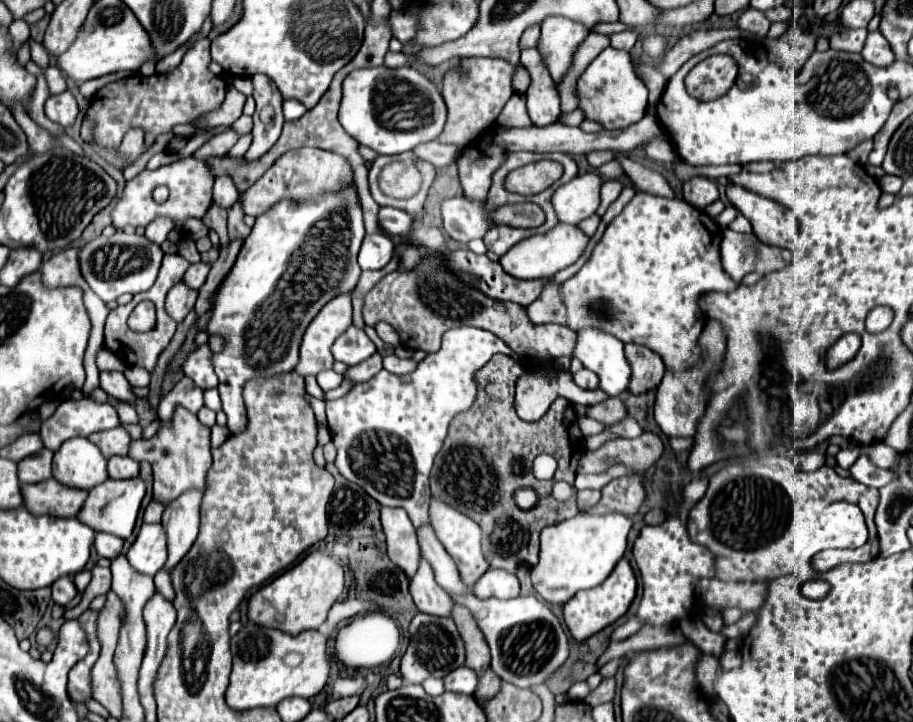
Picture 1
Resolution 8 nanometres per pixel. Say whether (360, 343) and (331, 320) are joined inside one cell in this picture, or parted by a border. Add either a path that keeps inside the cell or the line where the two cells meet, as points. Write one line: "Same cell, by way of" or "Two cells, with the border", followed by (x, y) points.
Two cells, with the border (335, 361), (331, 351), (332, 344), (334, 344), (336, 338), (340, 336), (342, 332), (345, 332), (345, 329), (348, 329), (352, 325)

